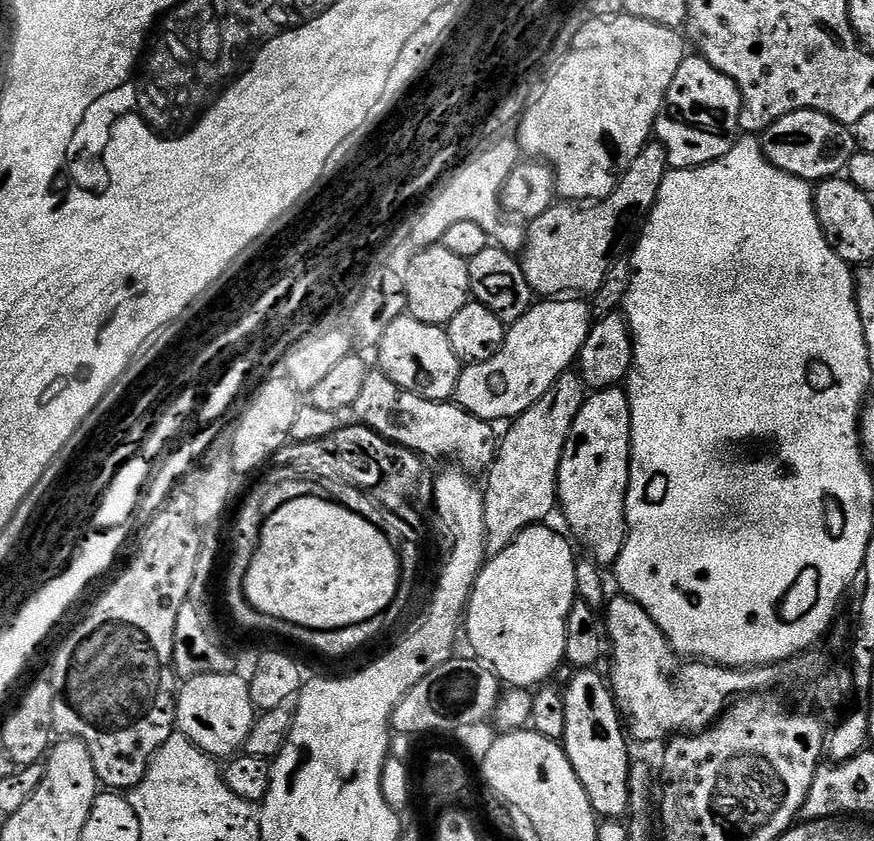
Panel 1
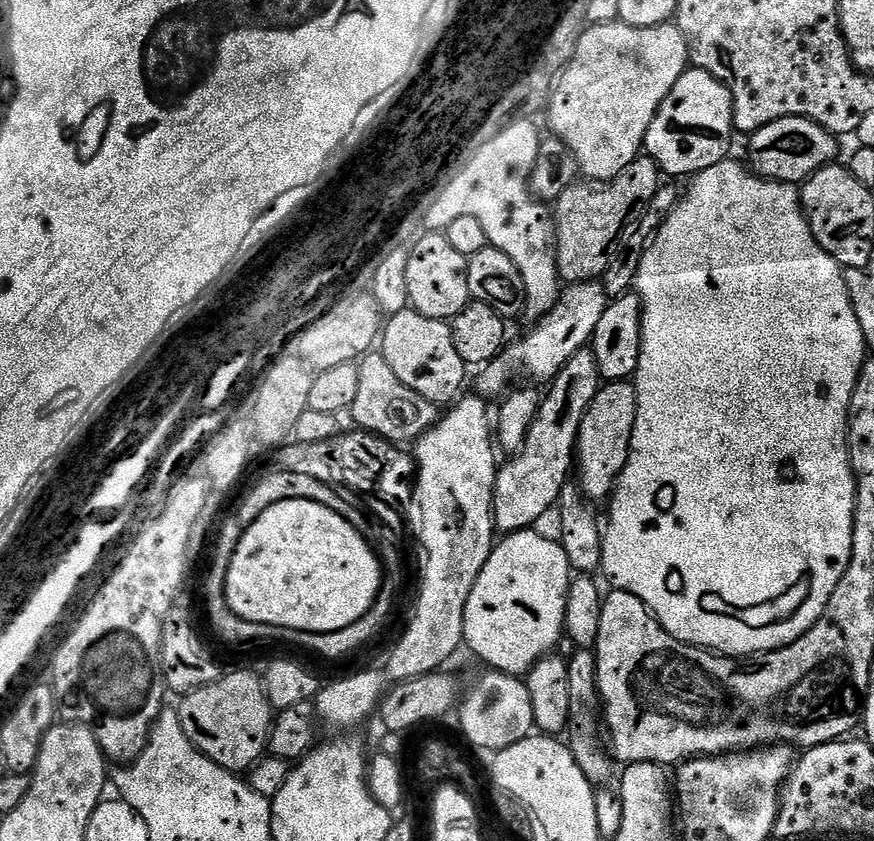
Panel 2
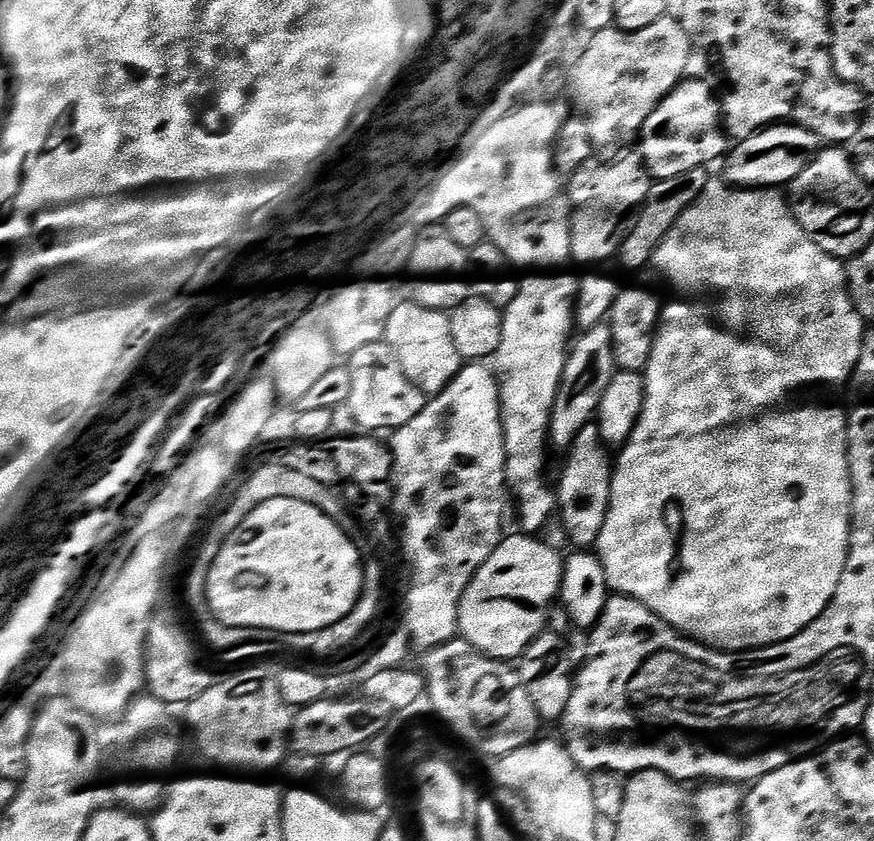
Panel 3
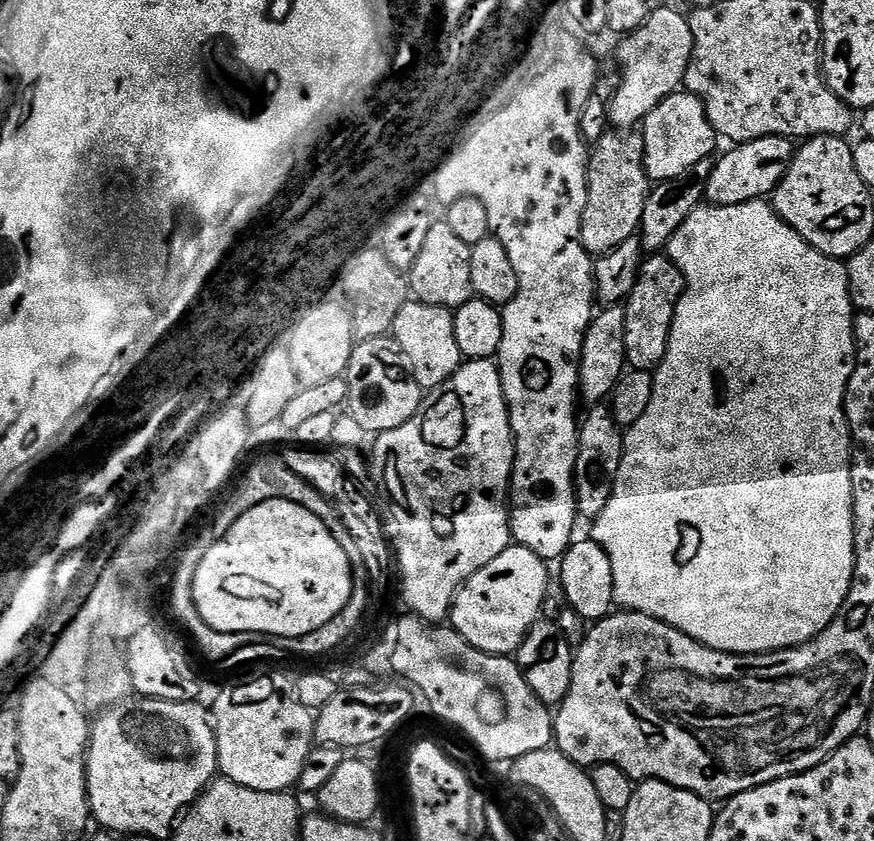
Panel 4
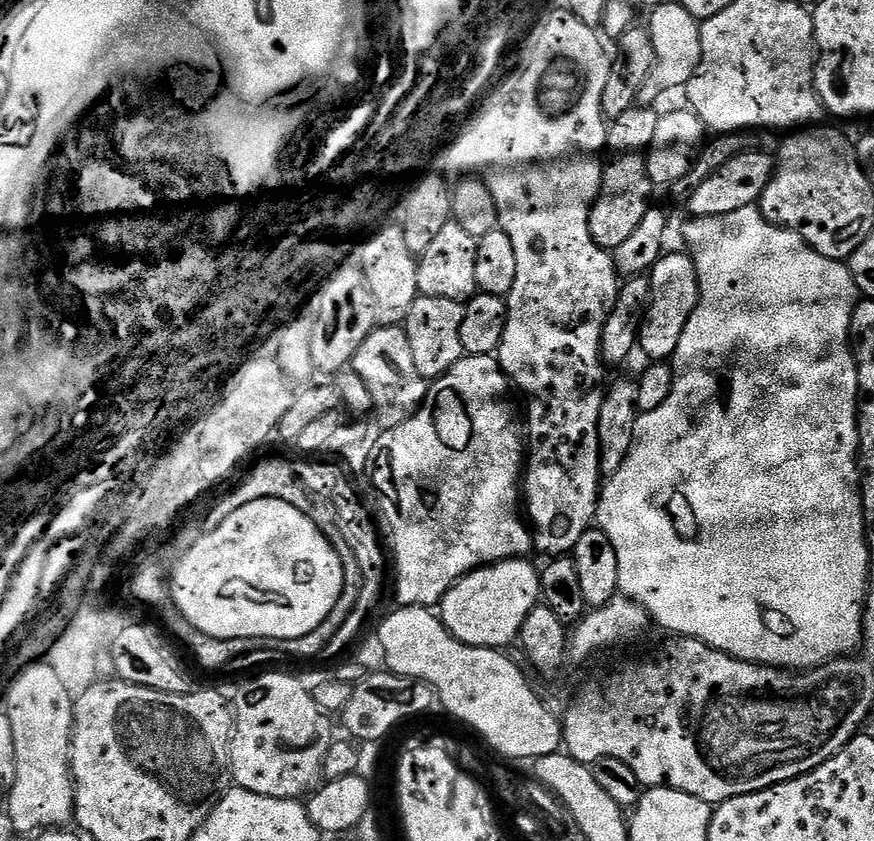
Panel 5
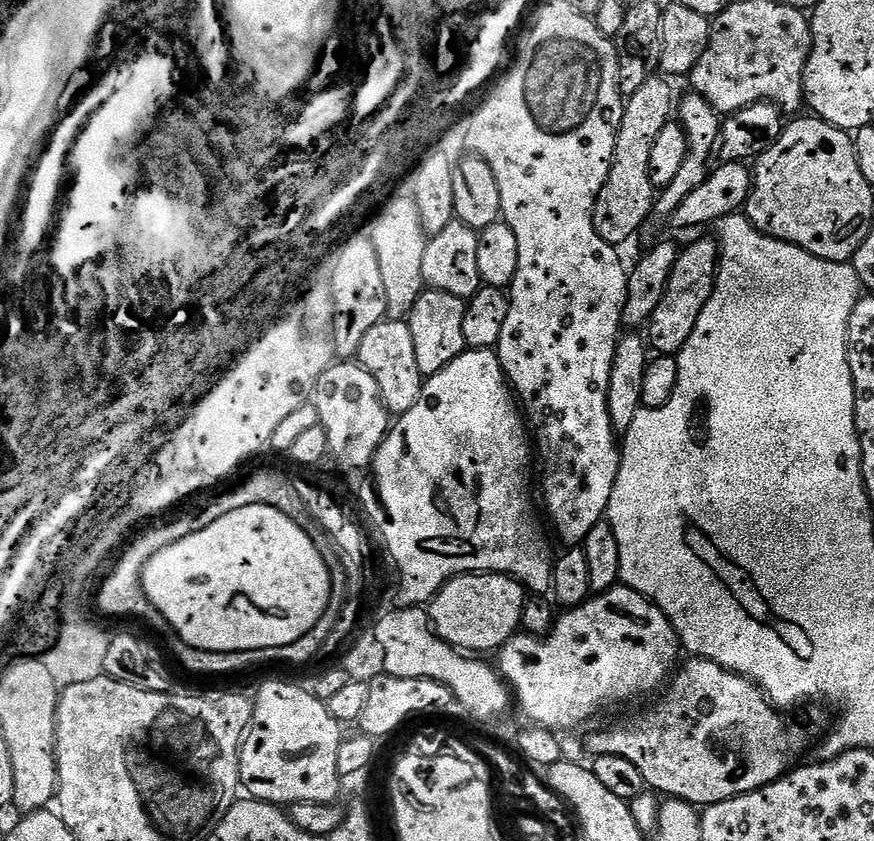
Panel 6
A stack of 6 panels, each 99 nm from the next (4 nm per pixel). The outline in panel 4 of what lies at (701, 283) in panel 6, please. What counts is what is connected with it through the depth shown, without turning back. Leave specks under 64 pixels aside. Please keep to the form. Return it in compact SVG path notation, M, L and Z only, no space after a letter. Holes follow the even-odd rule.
M652 254L640 265L638 282L628 296L624 313L626 314L626 354L627 367L637 372L652 372L664 361L670 342L670 326L682 294L684 279L682 270L674 266L667 254Z

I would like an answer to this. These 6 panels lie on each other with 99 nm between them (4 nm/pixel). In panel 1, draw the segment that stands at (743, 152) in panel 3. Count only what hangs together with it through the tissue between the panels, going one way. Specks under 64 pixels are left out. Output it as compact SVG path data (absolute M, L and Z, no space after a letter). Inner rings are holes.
M798 110L794 114L786 114L786 118L778 118L774 126L759 133L758 139L766 158L778 166L778 170L809 182L830 180L841 175L858 150L849 125L839 124L834 118L814 110Z

